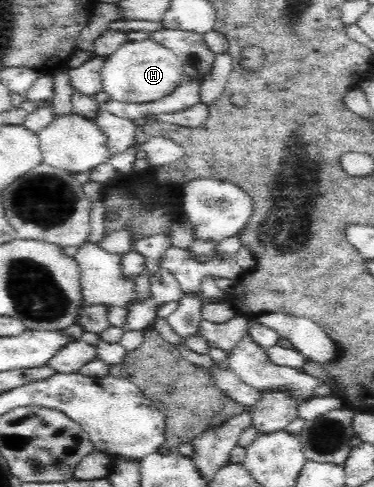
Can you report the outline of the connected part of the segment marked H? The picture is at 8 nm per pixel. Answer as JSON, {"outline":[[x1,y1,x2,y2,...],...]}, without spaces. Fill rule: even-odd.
{"outline":[[152,40,126,42,112,57,104,61,101,70,103,90,111,100,145,103,160,100,174,92,184,79,182,62,171,50]]}

